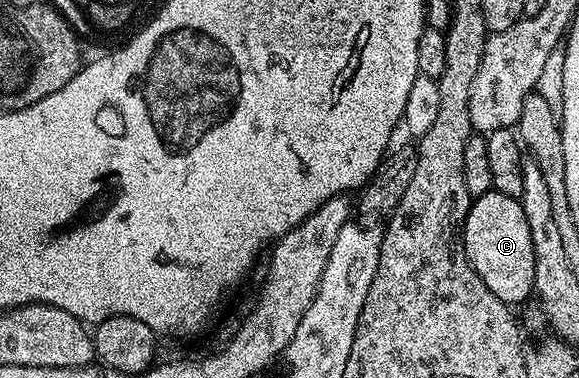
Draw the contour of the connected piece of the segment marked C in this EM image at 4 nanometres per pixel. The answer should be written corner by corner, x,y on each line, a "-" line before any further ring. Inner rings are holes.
496,191
476,198
470,204
463,236
465,254
473,270
505,305
517,307
520,301
531,297
535,283
535,247
531,245
531,227
527,227
527,215
523,215
518,198

